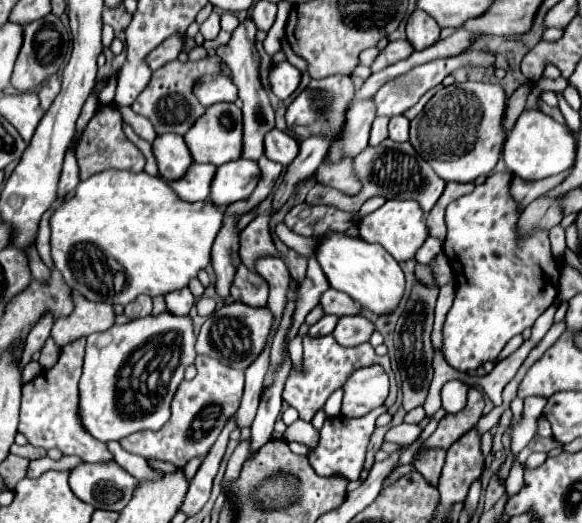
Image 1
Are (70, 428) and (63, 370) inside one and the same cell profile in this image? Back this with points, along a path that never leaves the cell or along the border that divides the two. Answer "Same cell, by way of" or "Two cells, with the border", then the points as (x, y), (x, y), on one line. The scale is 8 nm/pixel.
Same cell, by way of (58, 400)

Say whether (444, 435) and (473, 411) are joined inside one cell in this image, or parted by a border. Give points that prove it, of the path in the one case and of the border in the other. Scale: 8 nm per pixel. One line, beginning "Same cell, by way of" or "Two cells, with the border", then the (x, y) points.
Same cell, by way of (459, 426)

